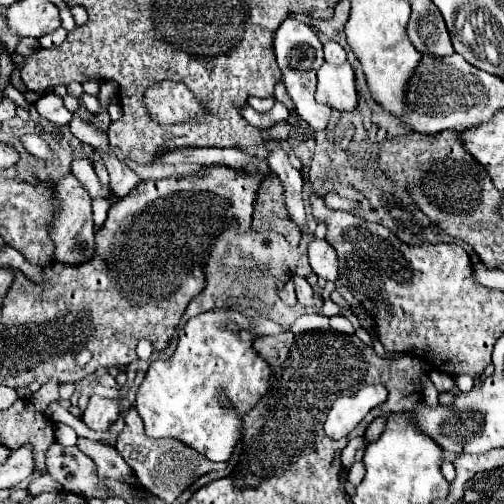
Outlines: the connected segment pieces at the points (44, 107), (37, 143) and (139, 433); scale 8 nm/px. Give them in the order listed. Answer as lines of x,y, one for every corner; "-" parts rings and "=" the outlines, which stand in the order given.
47,93
45,97
41,97
41,99
35,103
35,109
37,109
37,113
39,113
41,117
45,117
47,121
51,121
51,123
55,123
55,125
59,125
59,127
69,125
69,123
73,121
73,117
81,117
81,119
87,119
87,121
89,121
89,115
91,115
87,109
79,109
79,111
75,111
75,113
67,111
67,109
63,107
61,97
57,97
57,95
53,95
53,93
=
21,135
19,141
27,149
27,153
35,155
37,159
41,159
41,161
53,161
55,159
53,149
41,137
37,137
37,135
=
131,407
125,415
125,427
117,437
115,449
123,455
127,465
135,471
139,483
147,487
153,495
167,503
175,503
175,499
201,475
213,471
213,469
225,469
225,463
215,463
209,461
205,455
199,455
195,449
183,445
177,439
151,439
143,431
141,417
137,411

